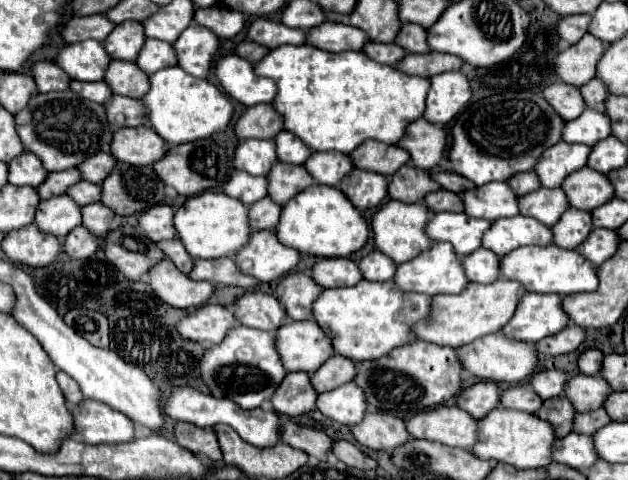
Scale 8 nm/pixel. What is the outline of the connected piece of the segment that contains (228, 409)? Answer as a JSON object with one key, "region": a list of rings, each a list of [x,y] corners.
{"region":[[[182,386],[182,388],[176,388],[172,392],[172,396],[166,400],[164,404],[164,410],[170,418],[174,420],[182,420],[182,422],[190,422],[190,424],[196,424],[200,428],[204,426],[216,426],[216,424],[228,424],[232,426],[240,438],[256,448],[270,448],[270,446],[276,446],[280,442],[280,420],[278,420],[278,414],[274,410],[262,410],[262,408],[252,408],[252,410],[244,410],[240,408],[238,404],[232,404],[232,400],[220,400],[220,398],[214,398],[210,394],[204,394],[204,392],[198,392],[190,386]]]}

